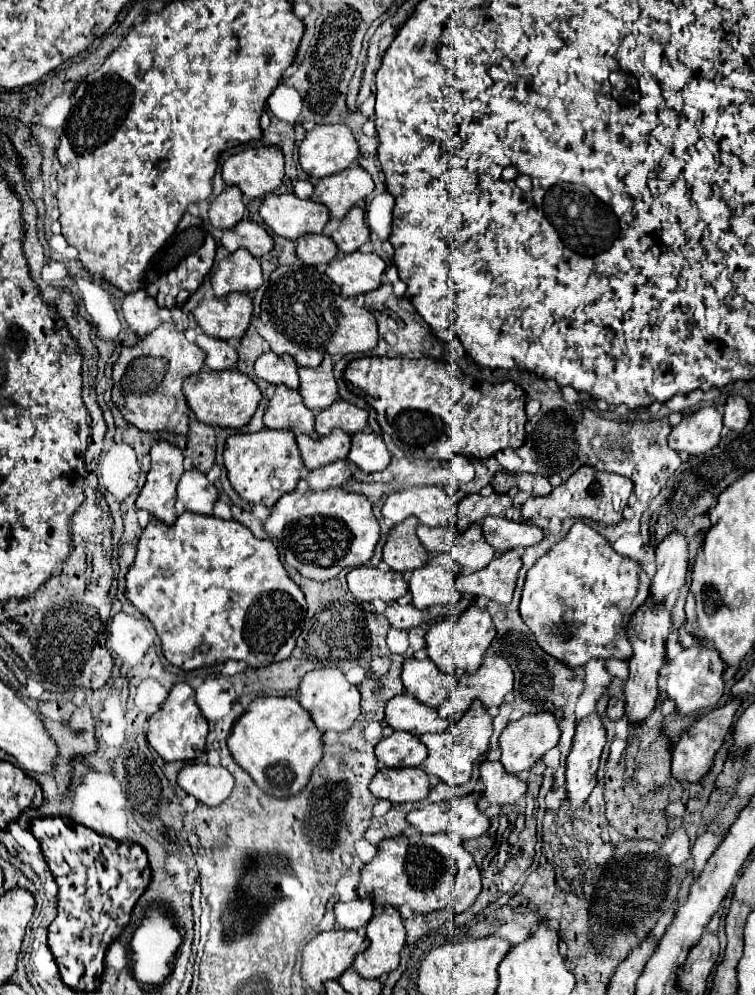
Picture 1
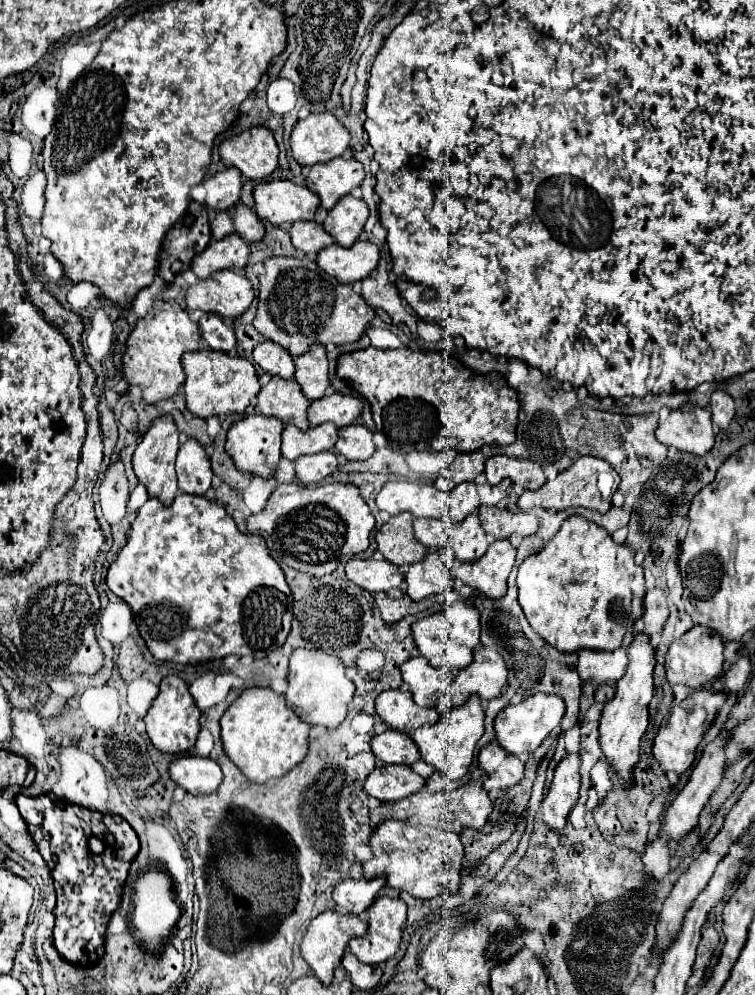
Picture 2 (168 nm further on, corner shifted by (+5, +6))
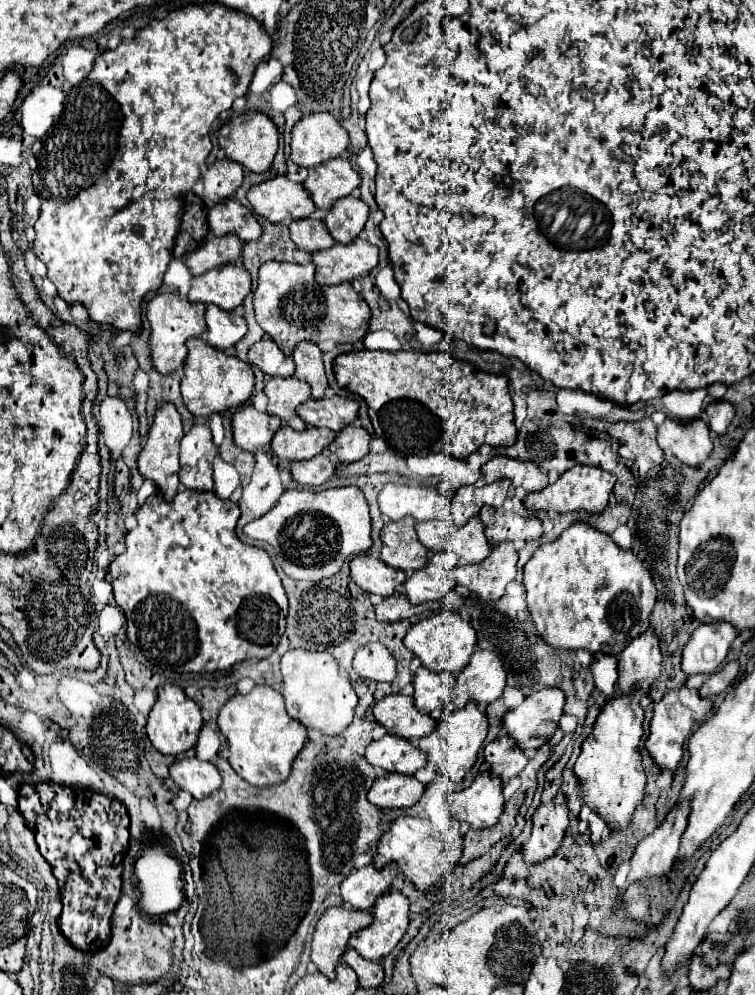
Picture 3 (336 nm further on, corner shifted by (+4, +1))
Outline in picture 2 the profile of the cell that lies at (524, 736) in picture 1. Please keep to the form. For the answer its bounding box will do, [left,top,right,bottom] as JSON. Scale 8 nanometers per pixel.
[494,693,564,755]

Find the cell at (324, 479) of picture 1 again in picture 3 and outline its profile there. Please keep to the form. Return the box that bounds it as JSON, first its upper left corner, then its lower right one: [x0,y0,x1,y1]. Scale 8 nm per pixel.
[291,454,335,486]

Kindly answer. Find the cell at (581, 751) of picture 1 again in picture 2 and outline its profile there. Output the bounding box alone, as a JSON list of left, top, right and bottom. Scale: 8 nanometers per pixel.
[542,757,580,829]

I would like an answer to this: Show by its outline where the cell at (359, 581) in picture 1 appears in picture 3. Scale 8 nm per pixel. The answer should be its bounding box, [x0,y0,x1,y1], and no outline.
[351,554,405,596]

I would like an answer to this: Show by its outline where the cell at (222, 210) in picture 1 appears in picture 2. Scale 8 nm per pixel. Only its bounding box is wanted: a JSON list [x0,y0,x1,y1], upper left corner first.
[204,167,242,211]

